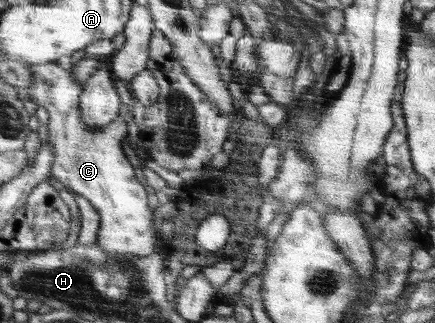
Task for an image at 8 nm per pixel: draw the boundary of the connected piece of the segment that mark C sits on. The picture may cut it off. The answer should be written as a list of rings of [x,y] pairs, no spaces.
[[[59,62],[33,65],[33,83],[25,97],[30,98],[50,114],[50,136],[57,161],[53,167],[56,178],[65,187],[87,198],[100,216],[96,241],[108,256],[149,257],[157,229],[151,226],[151,211],[147,206],[147,192],[135,178],[135,168],[123,152],[123,138],[127,134],[125,120],[115,118],[103,127],[87,127],[81,110],[83,84],[75,80],[73,70]]]

